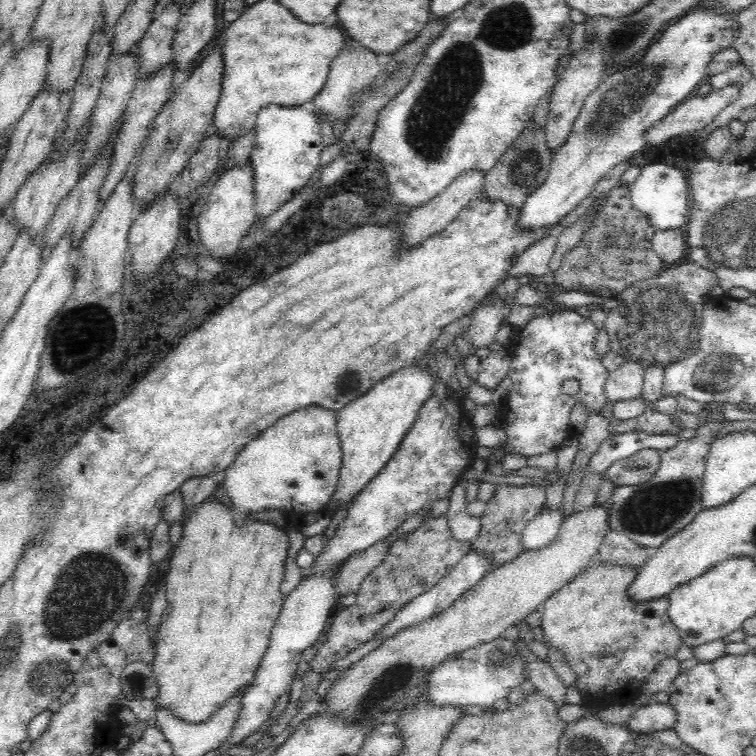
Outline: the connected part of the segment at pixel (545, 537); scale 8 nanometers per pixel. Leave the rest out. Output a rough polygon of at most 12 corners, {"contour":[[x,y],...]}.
{"contour":[[545,508],[522,532],[524,550],[538,550],[556,535],[564,517]]}

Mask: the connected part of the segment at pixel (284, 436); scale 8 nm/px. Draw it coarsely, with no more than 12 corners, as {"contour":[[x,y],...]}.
{"contour":[[296,409],[226,467],[236,530],[334,496],[335,411]]}

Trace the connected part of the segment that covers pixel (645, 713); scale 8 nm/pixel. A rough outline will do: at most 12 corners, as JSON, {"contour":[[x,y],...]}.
{"contour":[[668,703],[638,707],[623,723],[632,732],[672,729]]}

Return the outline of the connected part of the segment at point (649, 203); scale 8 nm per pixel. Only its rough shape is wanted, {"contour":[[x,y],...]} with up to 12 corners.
{"contour":[[642,166],[629,185],[634,207],[655,231],[688,220],[690,189],[682,171]]}

